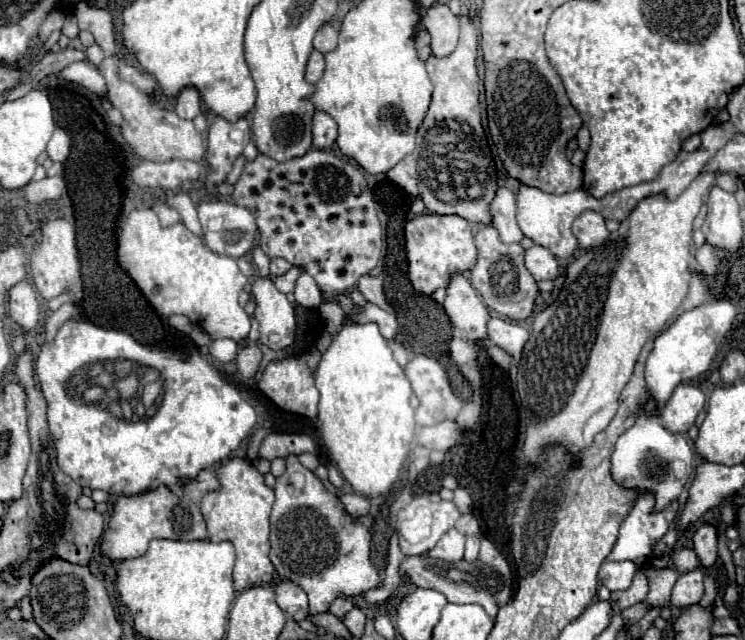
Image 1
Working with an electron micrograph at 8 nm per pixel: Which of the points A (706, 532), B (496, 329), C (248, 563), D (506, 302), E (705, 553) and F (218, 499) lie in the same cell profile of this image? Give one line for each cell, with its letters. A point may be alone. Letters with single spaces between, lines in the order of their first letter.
A E
B
C F
D

